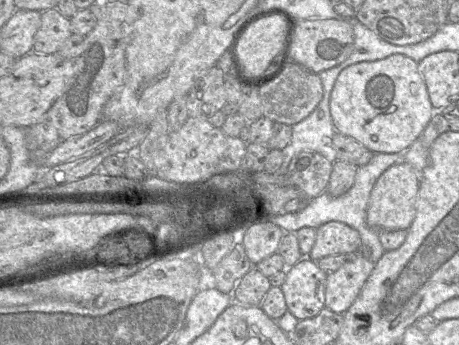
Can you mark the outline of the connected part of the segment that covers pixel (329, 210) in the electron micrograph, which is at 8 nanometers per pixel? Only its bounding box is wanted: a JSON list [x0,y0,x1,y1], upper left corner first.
[269,153,404,263]

